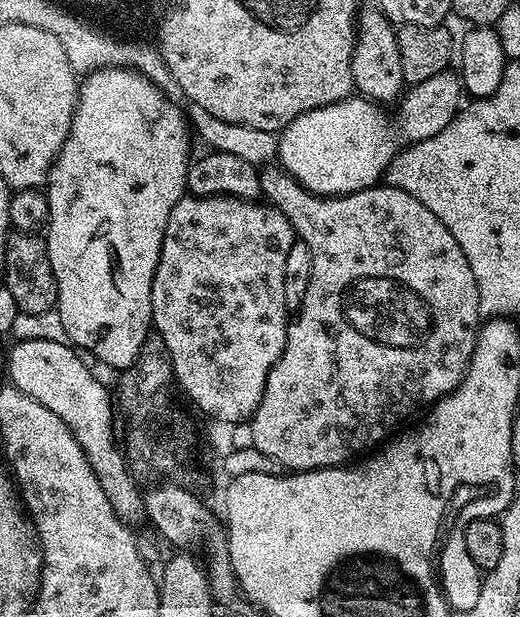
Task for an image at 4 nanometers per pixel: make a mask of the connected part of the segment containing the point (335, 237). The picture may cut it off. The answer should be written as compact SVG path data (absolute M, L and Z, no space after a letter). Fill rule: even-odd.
M267 165L260 170L259 189L262 198L270 206L285 213L289 225L301 242L309 245L309 249L313 253L313 277L309 277L309 289L305 289L305 301L299 306L294 318L287 324L287 340L283 355L273 365L273 369L265 381L265 393L261 397L257 409L251 414L249 420L251 439L249 439L249 443L266 457L271 457L273 461L279 462L283 469L291 473L320 471L323 467L338 467L370 452L376 445L382 444L392 434L392 432L390 433L391 427L397 426L399 419L413 414L418 407L430 408L438 399L444 399L450 391L457 389L457 385L465 377L467 366L471 363L471 358L475 352L475 339L479 336L481 326L479 286L473 277L473 269L469 269L469 261L465 261L465 253L461 253L461 245L457 245L453 233L449 233L449 229L445 229L442 221L433 213L429 213L429 209L425 209L425 205L421 205L421 201L417 201L415 195L410 195L390 185L376 185L348 195L330 197L314 195L309 189L301 186L284 167L278 165ZM313 311L315 311L315 329L321 333L325 331L325 337L323 335L321 337L309 335L309 329L313 325L313 321L311 321ZM383 315L389 315L387 323L375 325L375 317L381 319ZM343 321L361 339L367 339L367 355L319 355L319 347L325 349L325 345L327 347L335 345L337 331L341 331L345 335Z

